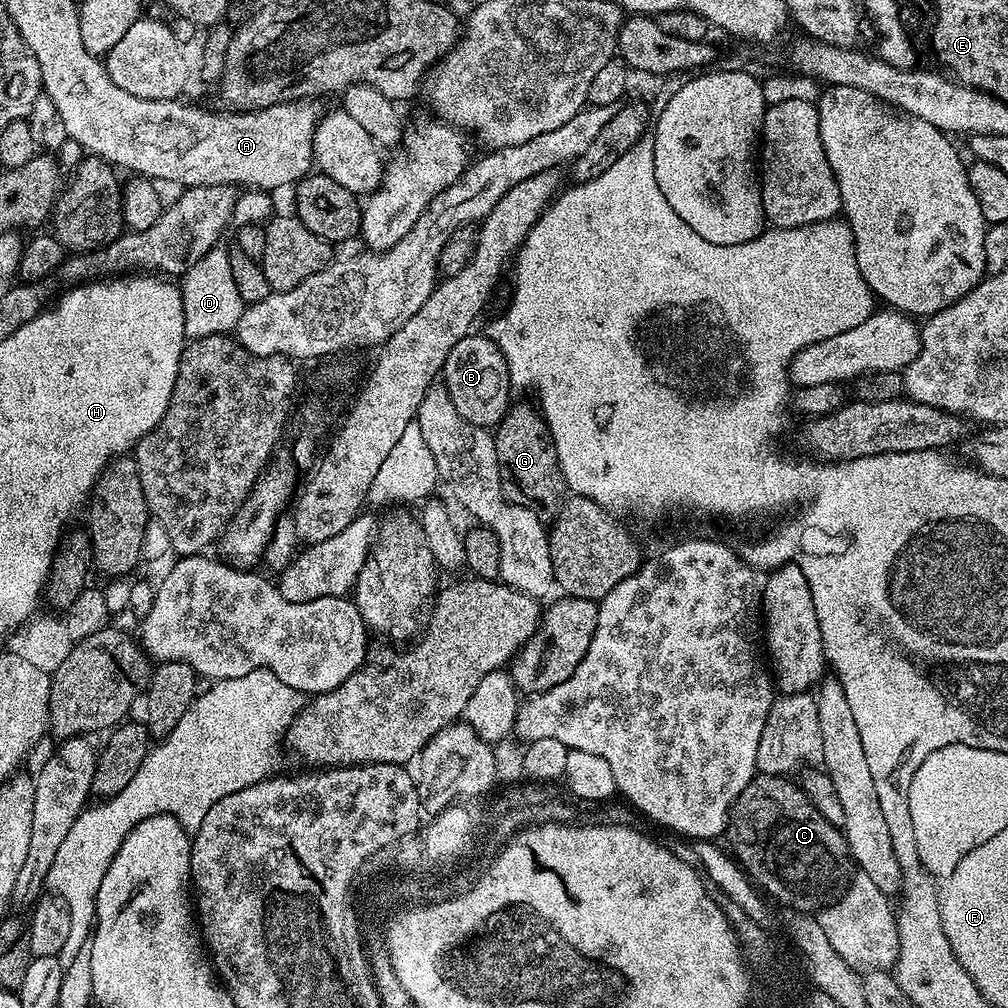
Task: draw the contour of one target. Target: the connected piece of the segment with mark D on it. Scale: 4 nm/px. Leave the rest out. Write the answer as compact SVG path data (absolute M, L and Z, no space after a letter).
M227 247L212 248L185 272L180 282L183 298L184 335L191 341L200 337L225 335L235 331L246 303L238 294L232 278L230 253Z

